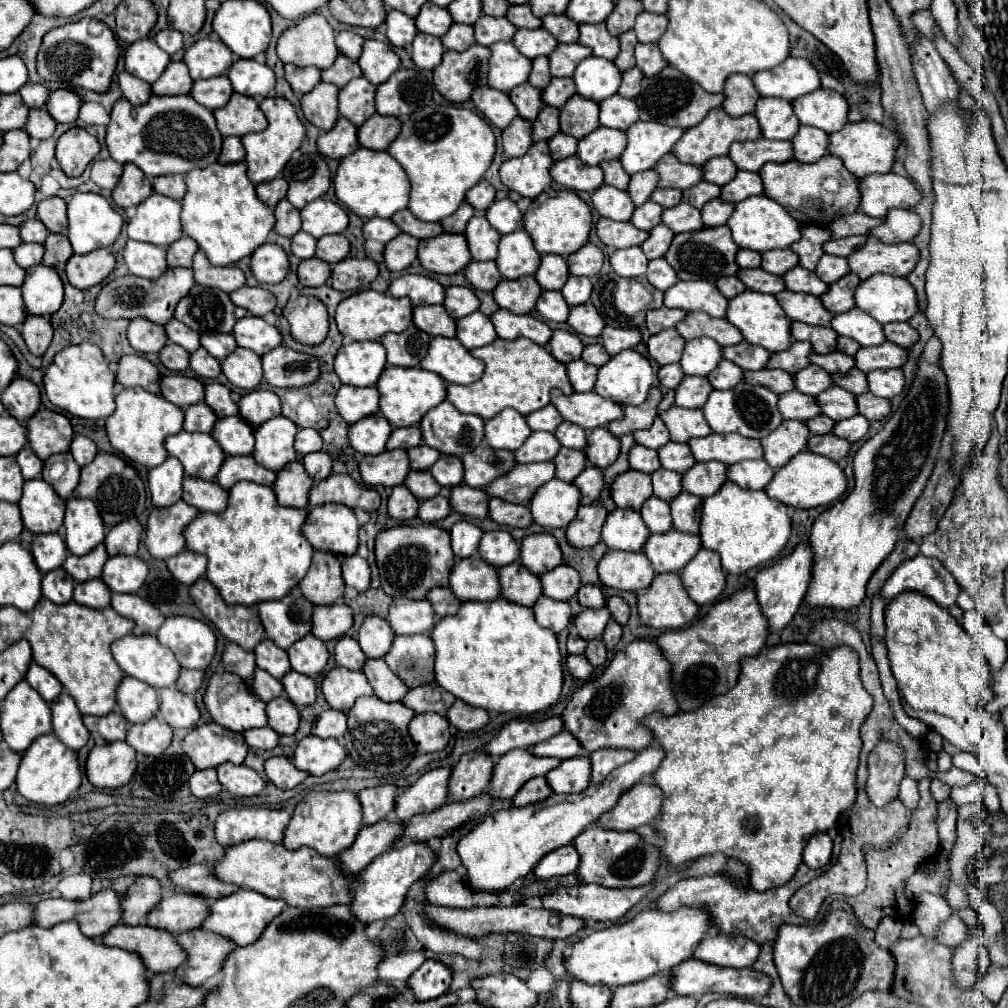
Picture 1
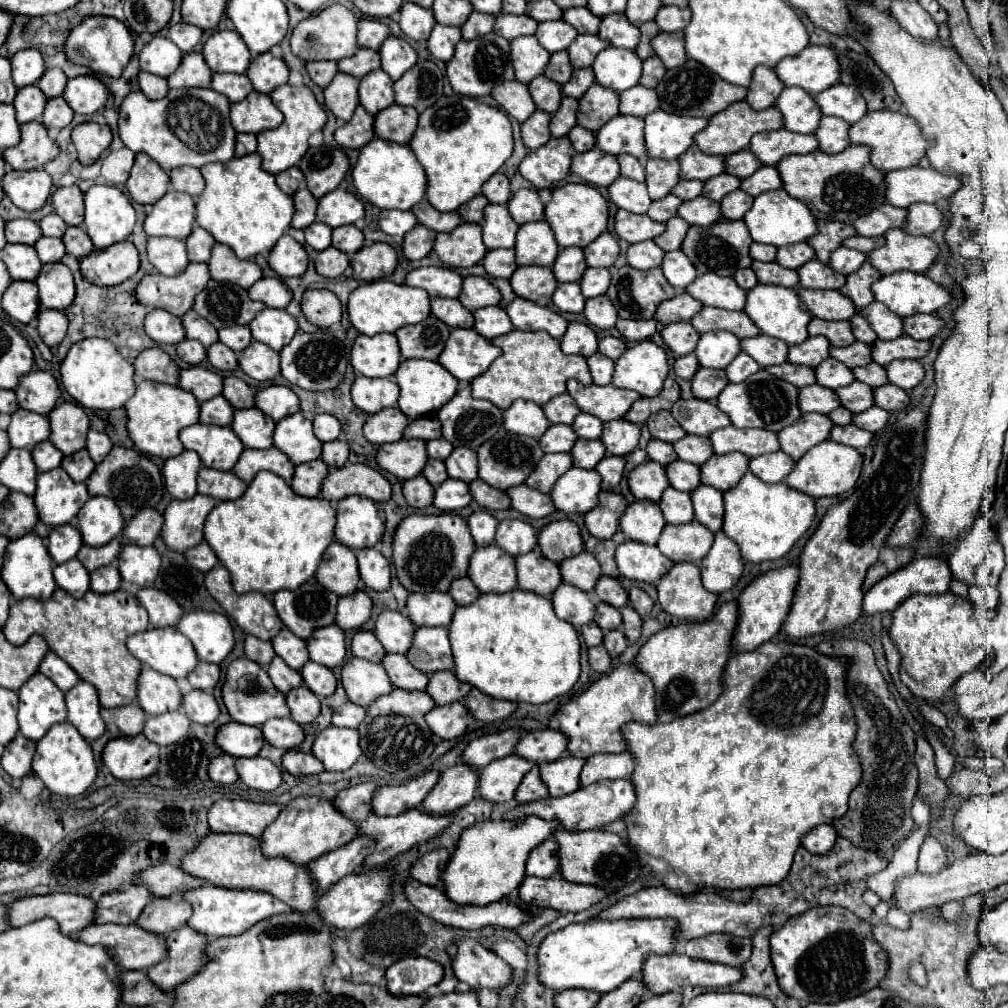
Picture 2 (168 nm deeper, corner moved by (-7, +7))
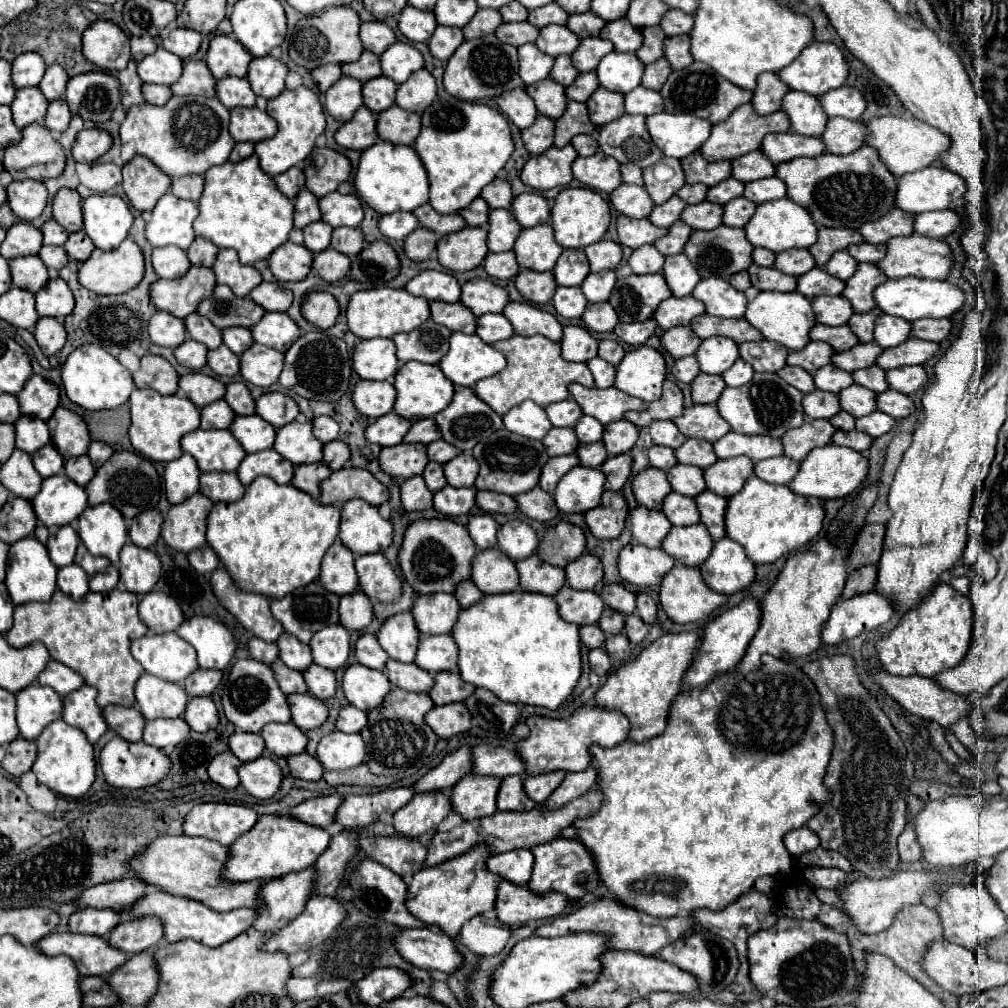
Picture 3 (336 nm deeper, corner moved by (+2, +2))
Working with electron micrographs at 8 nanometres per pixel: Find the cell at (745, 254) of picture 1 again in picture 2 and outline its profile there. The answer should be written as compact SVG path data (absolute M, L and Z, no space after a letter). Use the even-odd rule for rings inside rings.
M751 244L751 256L753 260L761 260L761 262L773 262L777 256L777 248L769 246L769 244Z

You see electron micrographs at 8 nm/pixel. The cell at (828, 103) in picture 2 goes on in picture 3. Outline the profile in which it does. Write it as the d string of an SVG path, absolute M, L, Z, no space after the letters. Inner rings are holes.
M838 87L820 97L822 109L828 117L844 117L850 121L858 121L866 109L864 97L854 87Z

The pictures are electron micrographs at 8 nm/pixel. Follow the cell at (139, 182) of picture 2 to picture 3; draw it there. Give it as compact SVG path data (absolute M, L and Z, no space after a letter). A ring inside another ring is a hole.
M136 155L130 163L122 169L124 175L124 193L130 199L132 207L138 211L154 209L156 201L168 193L170 177L164 175L150 159Z

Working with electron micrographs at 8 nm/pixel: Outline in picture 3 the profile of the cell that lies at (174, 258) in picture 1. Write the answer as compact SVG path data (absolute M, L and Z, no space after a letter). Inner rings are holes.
M196 237L192 241L192 247L186 251L188 253L188 259L192 265L204 265L204 267L212 267L214 259L216 259L216 251L218 247L212 245L208 239L202 239L202 237Z

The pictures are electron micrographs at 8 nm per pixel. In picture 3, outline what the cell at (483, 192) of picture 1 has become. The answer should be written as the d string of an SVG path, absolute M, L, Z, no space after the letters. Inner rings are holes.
M494 179L488 183L488 187L482 189L480 197L486 199L490 209L508 209L512 203L512 191L506 179Z

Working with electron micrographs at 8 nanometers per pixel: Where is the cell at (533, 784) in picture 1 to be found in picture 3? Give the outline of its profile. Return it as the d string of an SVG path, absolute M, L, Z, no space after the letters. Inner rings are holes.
M510 775L502 779L500 791L498 791L498 809L500 811L528 811L536 803L526 795L522 777Z

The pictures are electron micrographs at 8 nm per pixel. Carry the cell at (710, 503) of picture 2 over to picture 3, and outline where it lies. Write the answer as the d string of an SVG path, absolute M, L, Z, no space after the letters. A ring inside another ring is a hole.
M702 491L700 495L694 497L698 511L700 511L700 523L708 529L710 537L722 539L724 537L724 507L726 499L712 493L712 491Z

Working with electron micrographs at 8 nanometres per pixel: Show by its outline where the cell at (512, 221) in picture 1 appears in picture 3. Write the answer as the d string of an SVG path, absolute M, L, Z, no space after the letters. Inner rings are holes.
M522 193L512 201L512 215L520 223L520 227L536 227L540 223L548 223L550 207L544 197L538 193Z

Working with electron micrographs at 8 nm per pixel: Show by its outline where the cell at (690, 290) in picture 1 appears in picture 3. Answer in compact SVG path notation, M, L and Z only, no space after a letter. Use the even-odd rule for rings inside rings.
M708 277L702 279L692 295L704 303L708 315L716 317L742 317L746 311L746 295L730 287L726 279Z

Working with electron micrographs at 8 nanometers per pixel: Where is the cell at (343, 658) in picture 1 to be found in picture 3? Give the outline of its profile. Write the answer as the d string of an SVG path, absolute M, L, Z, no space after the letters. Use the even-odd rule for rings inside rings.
M362 635L354 645L354 655L358 663L370 669L384 669L384 663L388 661L386 651L378 645L378 639L374 635Z

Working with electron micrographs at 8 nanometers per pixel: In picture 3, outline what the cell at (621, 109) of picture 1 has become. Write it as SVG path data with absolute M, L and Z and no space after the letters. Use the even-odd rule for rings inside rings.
M636 87L634 91L630 91L628 95L624 95L624 109L630 115L654 115L660 113L664 109L664 105L660 103L660 93L646 89L646 87Z

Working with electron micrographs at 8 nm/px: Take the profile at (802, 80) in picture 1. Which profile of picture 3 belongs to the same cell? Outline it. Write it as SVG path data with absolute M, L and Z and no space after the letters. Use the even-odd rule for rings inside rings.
M810 43L800 53L800 59L784 67L778 77L790 89L820 97L846 81L848 65L834 43Z

